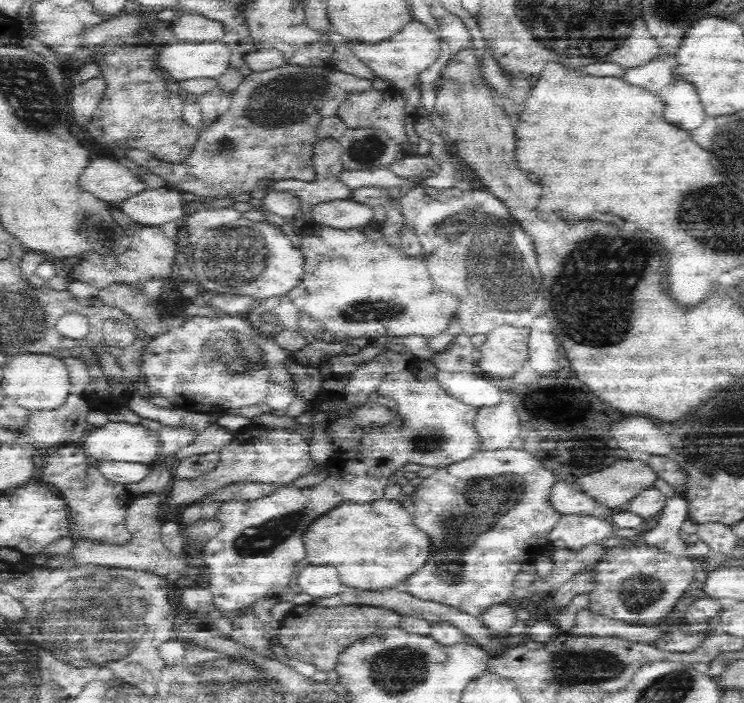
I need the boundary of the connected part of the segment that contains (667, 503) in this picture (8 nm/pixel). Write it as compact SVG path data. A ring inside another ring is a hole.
M674 493L665 496L660 516L660 522L652 530L644 531L643 536L646 538L638 540L636 544L658 545L664 552L682 554L688 558L702 558L710 552L704 541L699 541L698 546L696 544L692 544L692 546L684 544L681 528L684 521L687 520L687 504L682 494Z

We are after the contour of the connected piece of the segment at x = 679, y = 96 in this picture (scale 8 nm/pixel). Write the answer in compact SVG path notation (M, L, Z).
M684 82L670 84L664 90L664 98L666 98L664 118L670 124L676 124L678 128L684 128L684 130L700 128L707 118L698 102L696 90L690 84L684 84Z

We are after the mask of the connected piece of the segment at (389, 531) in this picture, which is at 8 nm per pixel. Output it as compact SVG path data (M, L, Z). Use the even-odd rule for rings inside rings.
M384 498L365 503L342 501L334 505L317 516L314 522L310 521L305 526L304 532L301 532L301 543L306 551L305 558L308 565L336 566L342 584L360 588L360 590L388 588L396 584L396 580L402 580L404 576L408 576L408 572L422 568L430 556L428 555L428 538L424 531L416 528L410 510L406 509L400 501Z

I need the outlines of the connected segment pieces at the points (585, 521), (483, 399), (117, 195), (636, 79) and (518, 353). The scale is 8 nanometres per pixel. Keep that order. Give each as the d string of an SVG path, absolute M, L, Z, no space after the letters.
M563 514L547 532L547 544L551 549L576 550L592 541L604 541L612 537L615 528L610 522L592 515Z
M438 372L436 382L450 396L456 396L458 400L464 400L464 404L476 408L480 405L495 405L496 400L500 400L500 390L476 374Z
M96 156L88 164L82 179L82 187L102 199L116 204L132 193L143 191L146 184L130 169L110 156Z
M659 49L651 59L644 64L627 68L625 80L632 80L632 84L638 84L642 88L656 88L660 92L664 86L672 82L672 60L670 53L666 50Z
M512 326L489 332L481 347L480 368L494 378L512 378L528 358L524 334Z

